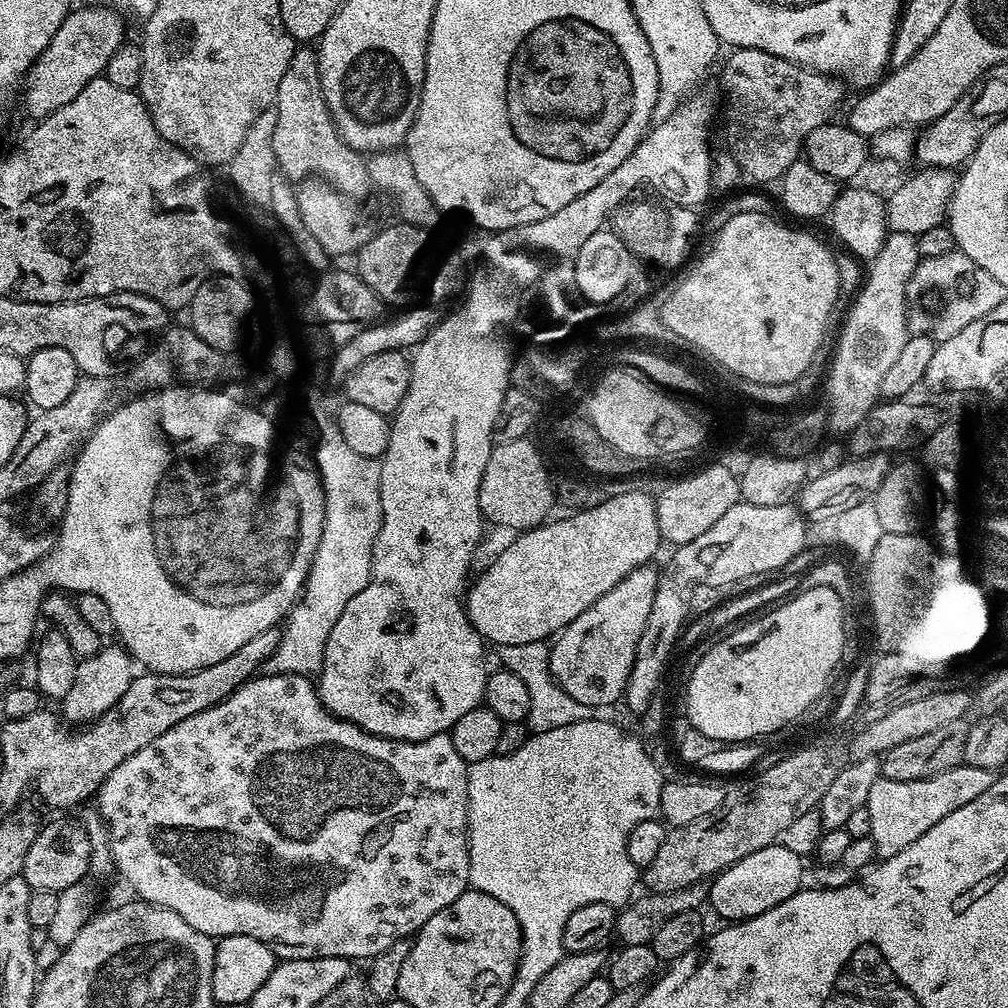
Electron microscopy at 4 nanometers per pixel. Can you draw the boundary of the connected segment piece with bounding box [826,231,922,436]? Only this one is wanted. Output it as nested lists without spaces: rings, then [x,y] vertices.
[[[891,231],[882,250],[869,263],[866,282],[846,316],[828,372],[826,426],[830,432],[850,434],[881,397],[883,376],[899,357],[910,335],[905,290],[921,259],[914,236]]]

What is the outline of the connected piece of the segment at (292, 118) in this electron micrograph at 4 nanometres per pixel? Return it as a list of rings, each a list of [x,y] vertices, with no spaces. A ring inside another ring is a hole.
[[[297,47],[290,58],[290,66],[286,66],[282,82],[278,82],[274,107],[278,114],[278,126],[274,128],[274,158],[280,174],[293,182],[323,178],[353,198],[364,198],[367,192],[373,191],[367,159],[342,139],[328,113],[326,100],[322,98],[316,53],[311,47]]]

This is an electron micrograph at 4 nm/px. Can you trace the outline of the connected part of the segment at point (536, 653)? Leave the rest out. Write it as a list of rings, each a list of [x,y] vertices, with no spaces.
[[[545,641],[534,643],[523,643],[522,646],[510,646],[503,644],[498,649],[499,664],[505,671],[514,674],[526,686],[527,694],[530,696],[530,710],[526,726],[528,730],[536,735],[549,730],[556,730],[561,726],[570,726],[576,722],[593,719],[594,710],[582,702],[575,701],[562,690],[561,686],[553,678],[549,670],[549,645]]]

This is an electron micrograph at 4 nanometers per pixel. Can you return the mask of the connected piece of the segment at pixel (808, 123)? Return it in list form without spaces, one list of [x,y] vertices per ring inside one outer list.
[[[738,48],[729,51],[728,61],[720,84],[724,87],[724,132],[728,135],[731,159],[738,162],[743,175],[756,184],[775,185],[790,170],[795,160],[801,159],[804,143],[818,126],[829,123],[846,91],[845,85],[835,76],[823,76],[809,68],[798,66],[778,54],[766,54],[766,50]]]

